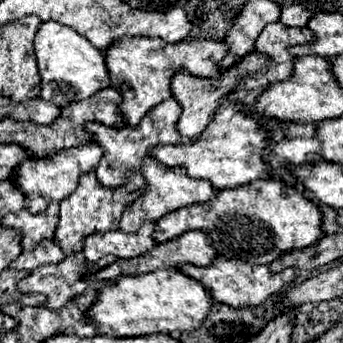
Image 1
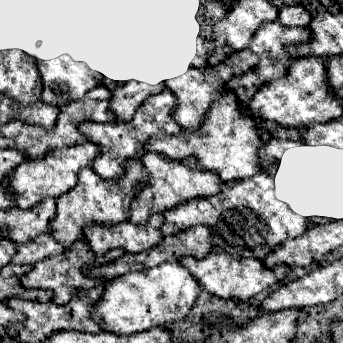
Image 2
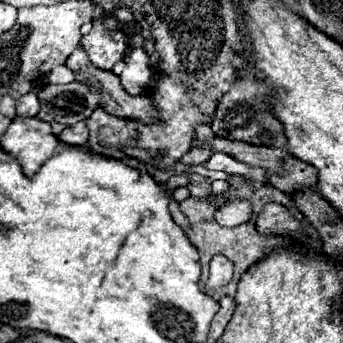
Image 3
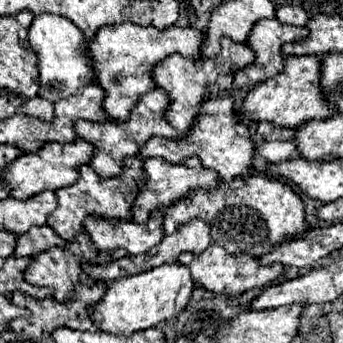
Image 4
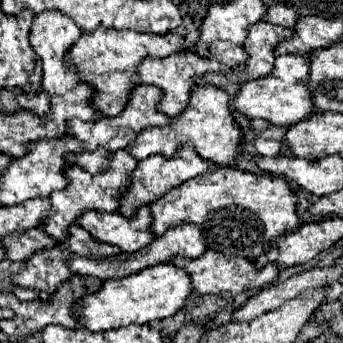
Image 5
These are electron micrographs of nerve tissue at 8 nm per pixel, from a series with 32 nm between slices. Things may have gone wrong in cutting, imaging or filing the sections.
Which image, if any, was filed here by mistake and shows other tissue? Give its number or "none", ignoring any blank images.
3

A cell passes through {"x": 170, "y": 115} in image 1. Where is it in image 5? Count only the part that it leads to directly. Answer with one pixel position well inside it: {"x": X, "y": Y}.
{"x": 101, "y": 139}

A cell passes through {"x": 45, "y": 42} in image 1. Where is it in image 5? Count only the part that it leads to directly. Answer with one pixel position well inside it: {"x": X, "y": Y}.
{"x": 53, "y": 35}

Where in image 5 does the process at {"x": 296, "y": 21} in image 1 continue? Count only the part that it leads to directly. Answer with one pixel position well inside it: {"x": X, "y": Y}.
{"x": 286, "y": 17}

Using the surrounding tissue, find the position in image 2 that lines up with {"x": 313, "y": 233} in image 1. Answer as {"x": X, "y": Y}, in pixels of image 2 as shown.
{"x": 303, "y": 224}

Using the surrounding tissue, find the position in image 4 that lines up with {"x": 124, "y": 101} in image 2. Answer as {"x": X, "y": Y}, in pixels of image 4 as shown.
{"x": 122, "y": 102}

